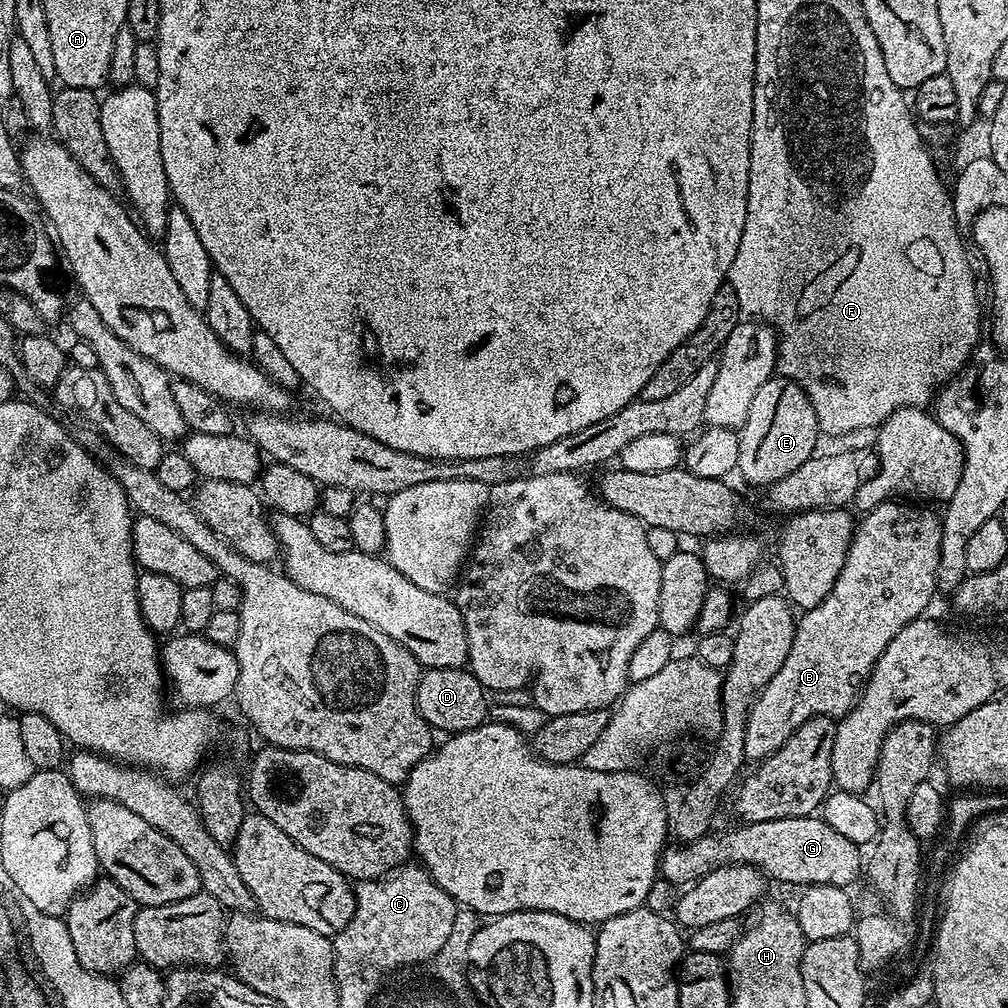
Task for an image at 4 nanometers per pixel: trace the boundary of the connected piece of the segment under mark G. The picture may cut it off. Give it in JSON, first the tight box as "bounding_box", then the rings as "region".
{"bounding_box":[658,815,862,888],"region":[[[819,815],[798,818],[778,818],[770,822],[754,822],[736,826],[733,832],[721,836],[709,834],[683,846],[665,847],[658,869],[672,884],[687,886],[701,880],[707,872],[727,864],[749,864],[763,872],[769,881],[781,880],[784,884],[829,884],[848,888],[851,880],[862,872],[861,849],[850,838],[838,834]]]}

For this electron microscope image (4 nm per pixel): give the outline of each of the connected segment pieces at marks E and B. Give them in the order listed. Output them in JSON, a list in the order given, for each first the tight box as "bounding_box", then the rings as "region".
[{"bounding_box":[736,374,822,486],"region":[[[779,374],[773,375],[758,389],[754,403],[750,405],[750,414],[746,414],[746,422],[739,428],[738,435],[736,468],[744,475],[746,483],[761,486],[778,482],[786,478],[786,474],[798,470],[802,462],[813,456],[817,451],[816,443],[822,440],[816,411],[804,395],[804,387]]]},{"bounding_box":[745,502,942,762],"region":[[[885,502],[877,504],[875,508],[871,508],[859,517],[852,533],[852,541],[848,547],[846,562],[842,566],[842,570],[838,574],[830,594],[826,594],[826,598],[822,598],[822,602],[818,602],[818,606],[807,609],[797,619],[794,642],[790,646],[790,654],[786,654],[786,662],[782,662],[782,670],[778,670],[770,678],[768,684],[759,691],[751,703],[751,707],[748,710],[748,721],[745,724],[745,761],[759,762],[765,760],[767,756],[775,754],[796,733],[798,726],[802,726],[802,722],[806,722],[812,716],[839,718],[849,712],[856,705],[857,700],[860,699],[861,691],[868,682],[868,676],[875,670],[878,658],[882,658],[886,646],[890,646],[890,642],[894,642],[894,634],[898,634],[898,630],[902,630],[902,626],[921,619],[927,613],[924,611],[927,610],[928,603],[932,600],[932,595],[937,595],[938,592],[936,575],[938,574],[938,562],[940,561],[940,551],[942,550],[941,517],[937,513],[935,516],[928,508],[931,507],[917,506],[912,502]]]}]

